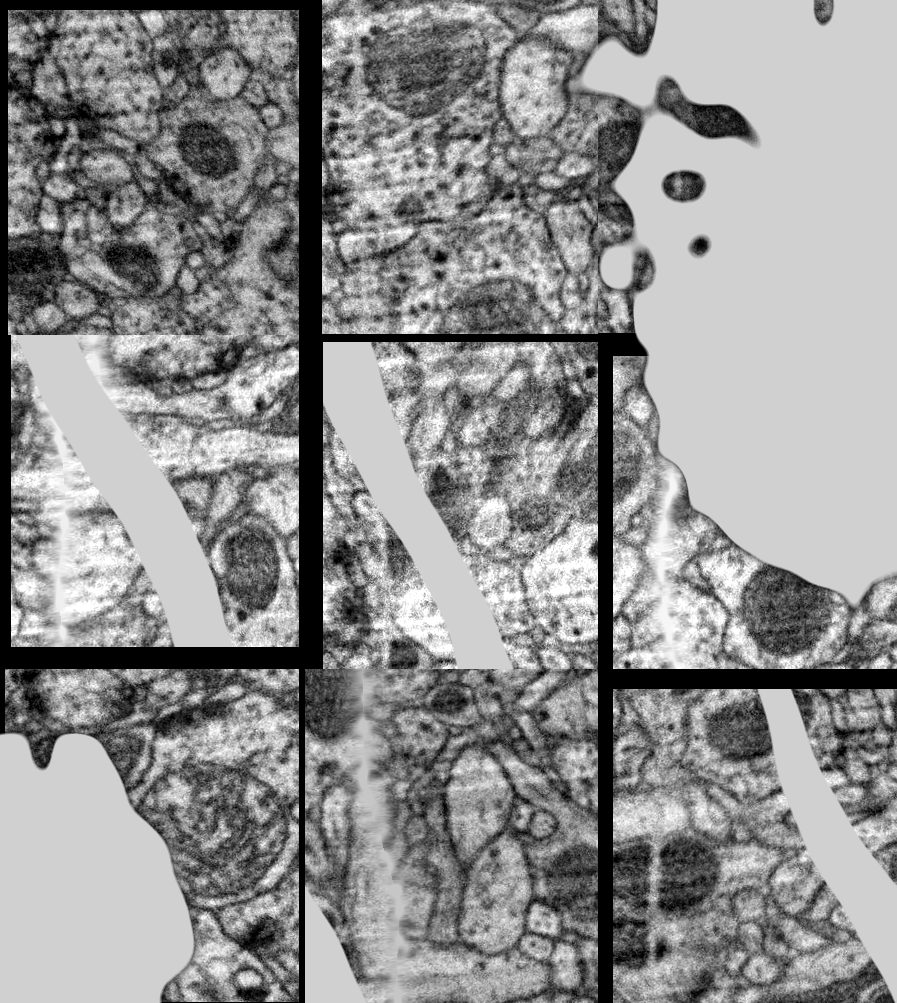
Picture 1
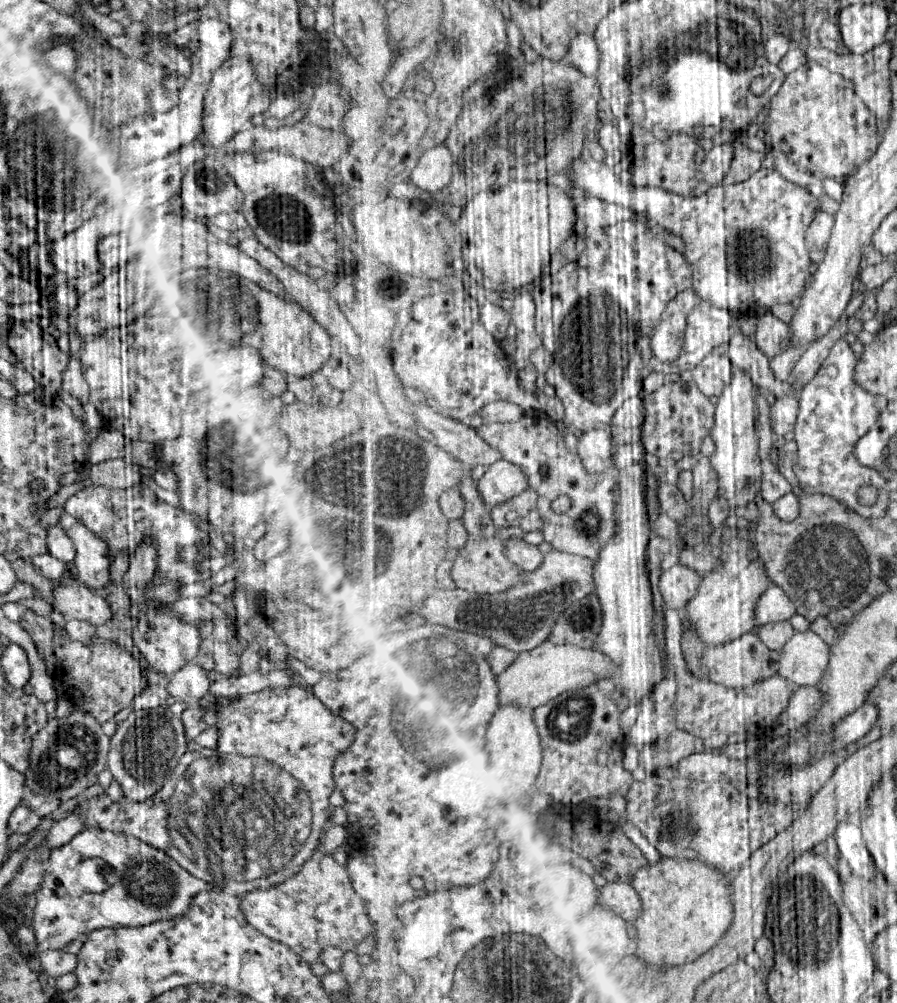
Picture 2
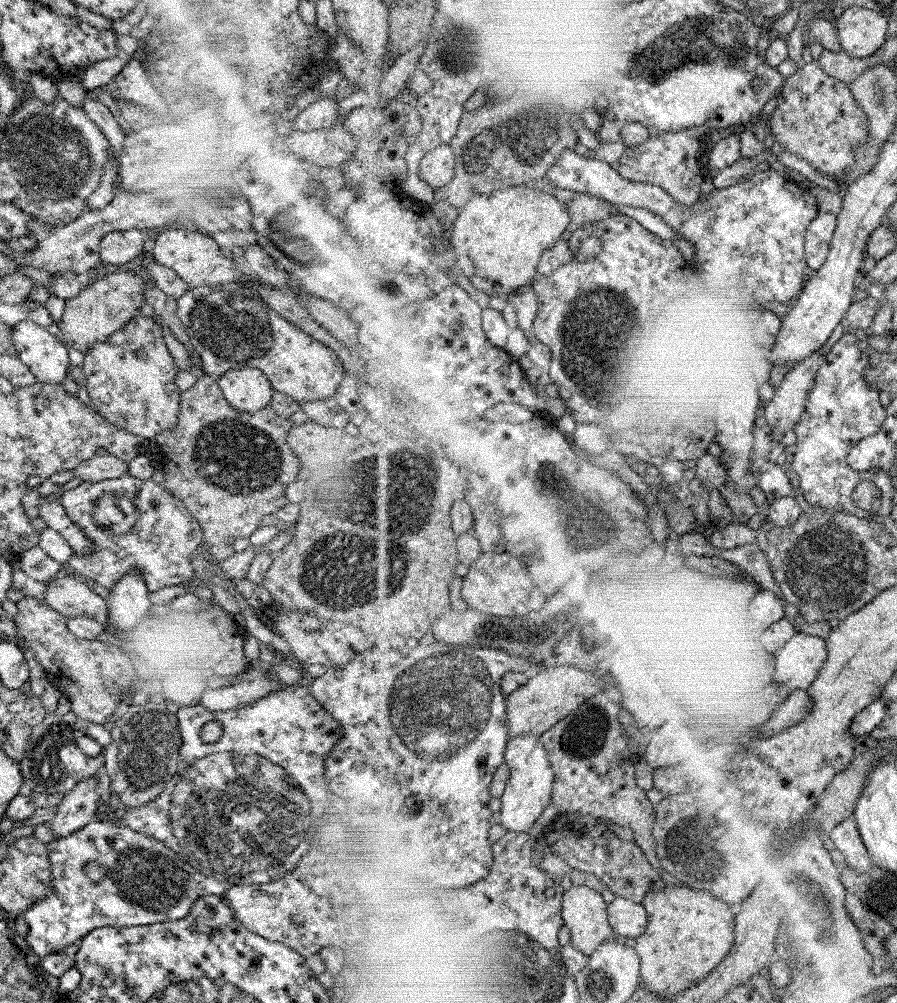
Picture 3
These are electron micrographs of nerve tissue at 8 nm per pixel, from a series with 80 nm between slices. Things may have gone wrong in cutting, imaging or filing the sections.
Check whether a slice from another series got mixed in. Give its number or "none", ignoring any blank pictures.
none

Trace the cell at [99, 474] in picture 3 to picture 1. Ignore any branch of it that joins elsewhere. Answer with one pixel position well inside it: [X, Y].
[106, 167]

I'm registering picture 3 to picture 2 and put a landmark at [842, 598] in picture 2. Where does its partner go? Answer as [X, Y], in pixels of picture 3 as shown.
[843, 600]

